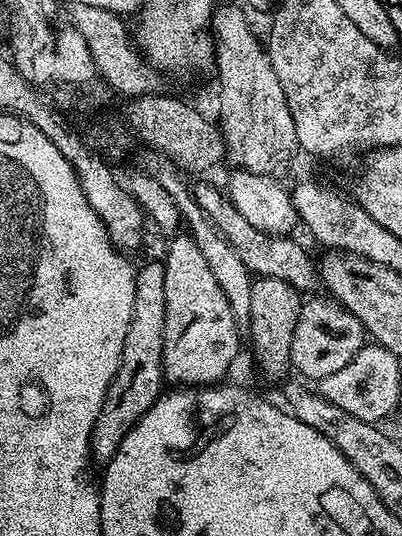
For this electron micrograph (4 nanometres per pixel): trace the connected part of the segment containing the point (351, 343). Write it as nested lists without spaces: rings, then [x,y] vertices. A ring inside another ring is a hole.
[[[326,297],[324,300],[312,299],[309,303],[307,300],[301,306],[298,325],[294,325],[294,341],[290,345],[292,367],[297,376],[319,381],[330,377],[330,373],[338,373],[338,369],[342,369],[365,343],[364,326],[343,305]]]

